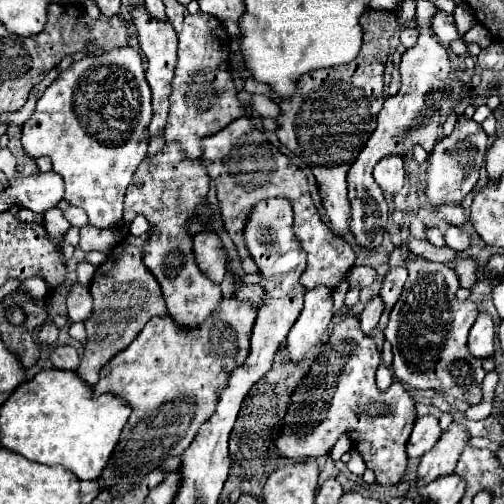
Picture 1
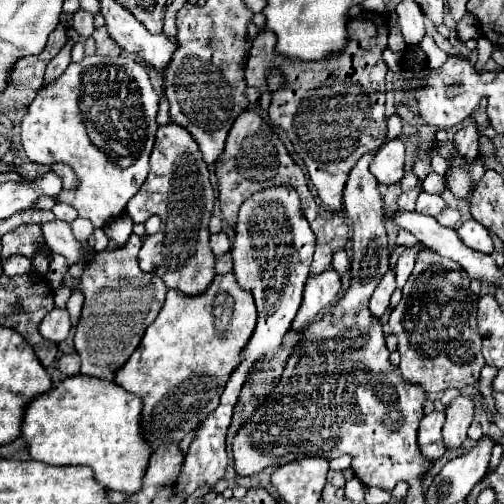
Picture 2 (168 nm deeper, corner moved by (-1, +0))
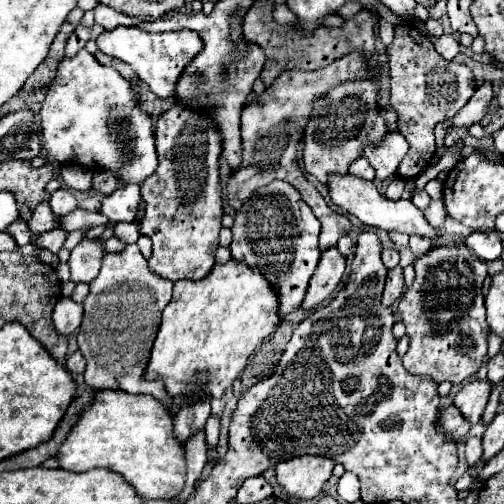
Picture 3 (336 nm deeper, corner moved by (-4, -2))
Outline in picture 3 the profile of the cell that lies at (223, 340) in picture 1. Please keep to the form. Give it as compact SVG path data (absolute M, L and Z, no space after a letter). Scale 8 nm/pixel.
M230 260L226 264L216 264L204 280L174 282L174 296L162 312L162 324L152 346L148 368L144 372L146 380L160 380L164 384L166 394L172 400L172 404L168 406L168 414L176 416L176 412L180 412L182 396L184 396L184 404L222 398L224 392L242 374L248 356L270 334L274 334L276 326L280 324L276 308L278 308L276 292L264 280L264 276L254 268L248 268L246 264L236 260Z

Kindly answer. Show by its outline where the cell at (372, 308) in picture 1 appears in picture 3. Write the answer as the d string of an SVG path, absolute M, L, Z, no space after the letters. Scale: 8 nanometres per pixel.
M396 266L388 272L388 280L386 280L386 288L382 294L382 304L384 306L392 306L404 292L404 276L402 276L402 268Z

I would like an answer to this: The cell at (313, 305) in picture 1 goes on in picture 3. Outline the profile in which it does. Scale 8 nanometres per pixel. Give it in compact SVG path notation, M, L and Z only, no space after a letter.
M328 248L326 252L322 252L318 268L310 278L308 292L302 302L304 310L312 310L332 296L332 292L336 290L336 286L344 276L344 266L346 266L346 260L336 248Z

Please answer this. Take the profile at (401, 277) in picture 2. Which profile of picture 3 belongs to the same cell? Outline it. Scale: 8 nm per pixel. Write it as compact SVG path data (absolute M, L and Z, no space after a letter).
M410 236L410 250L412 250L412 254L414 254L416 258L424 256L430 248L432 248L432 244L430 244L428 238L422 238L422 236Z

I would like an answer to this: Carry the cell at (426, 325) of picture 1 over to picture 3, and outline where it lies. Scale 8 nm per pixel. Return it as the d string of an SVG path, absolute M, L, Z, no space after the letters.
M450 242L434 246L426 256L414 262L414 268L414 284L402 294L398 304L400 320L410 338L404 368L410 374L430 378L436 384L446 380L450 384L462 384L480 370L486 358L490 334L482 294L486 264L462 242Z

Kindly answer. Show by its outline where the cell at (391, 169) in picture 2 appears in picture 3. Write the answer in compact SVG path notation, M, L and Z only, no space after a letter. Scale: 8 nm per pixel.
M390 132L382 144L364 148L364 156L376 170L378 180L388 180L396 176L398 164L408 152L408 142L400 132Z

